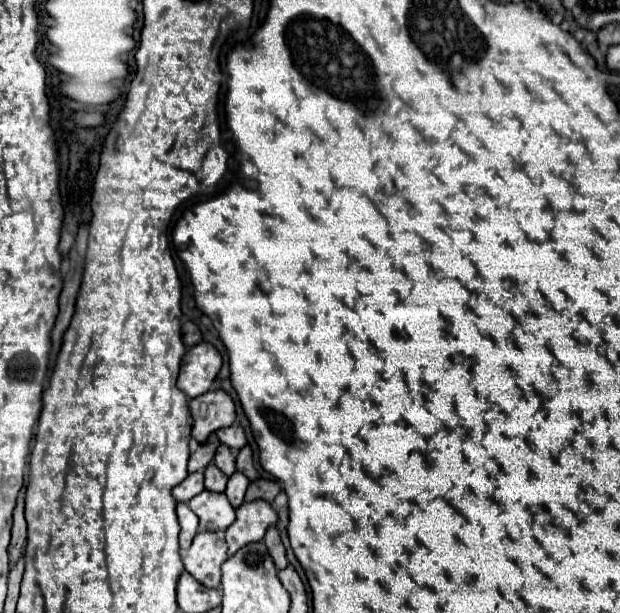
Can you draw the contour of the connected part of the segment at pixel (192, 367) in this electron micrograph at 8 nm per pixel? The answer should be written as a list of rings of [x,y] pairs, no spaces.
[[[210,343],[194,345],[192,349],[186,351],[182,359],[178,389],[182,389],[182,393],[190,399],[204,395],[210,389],[220,367],[222,367],[222,357]]]

